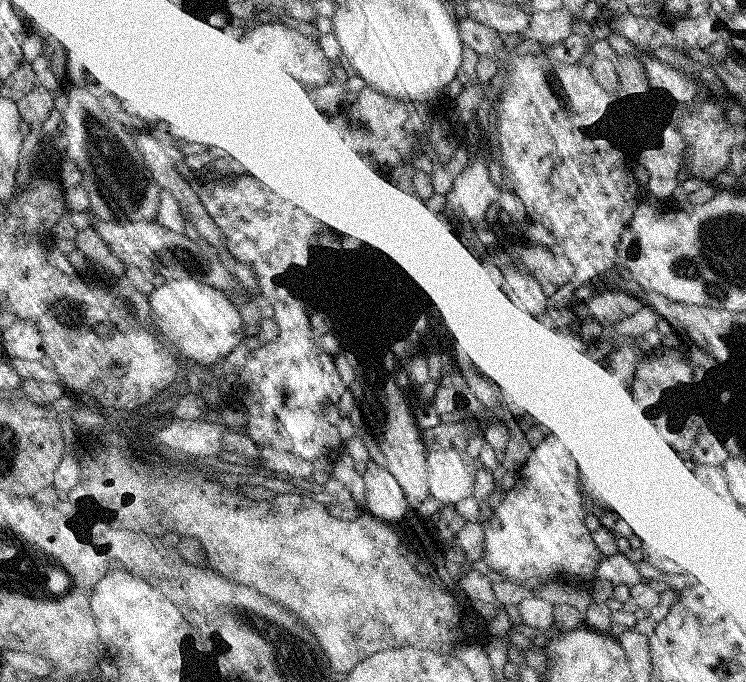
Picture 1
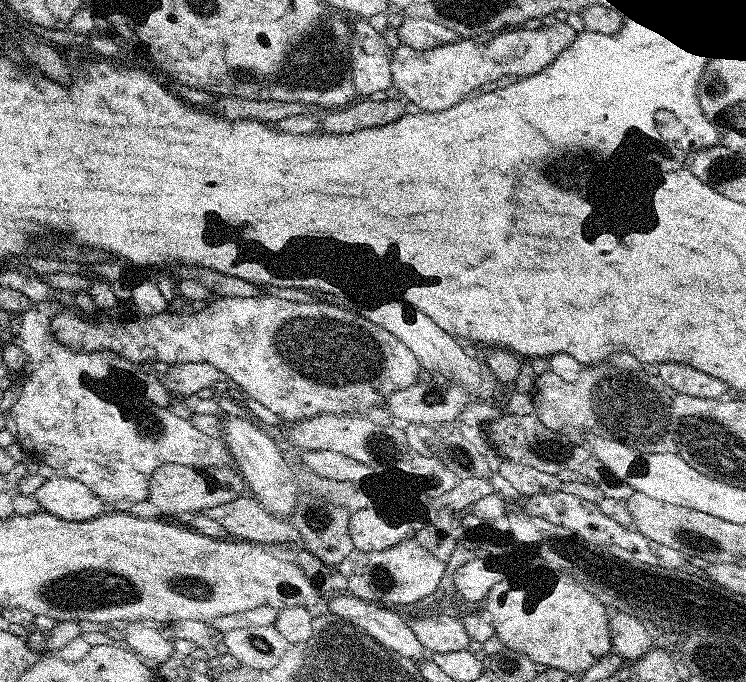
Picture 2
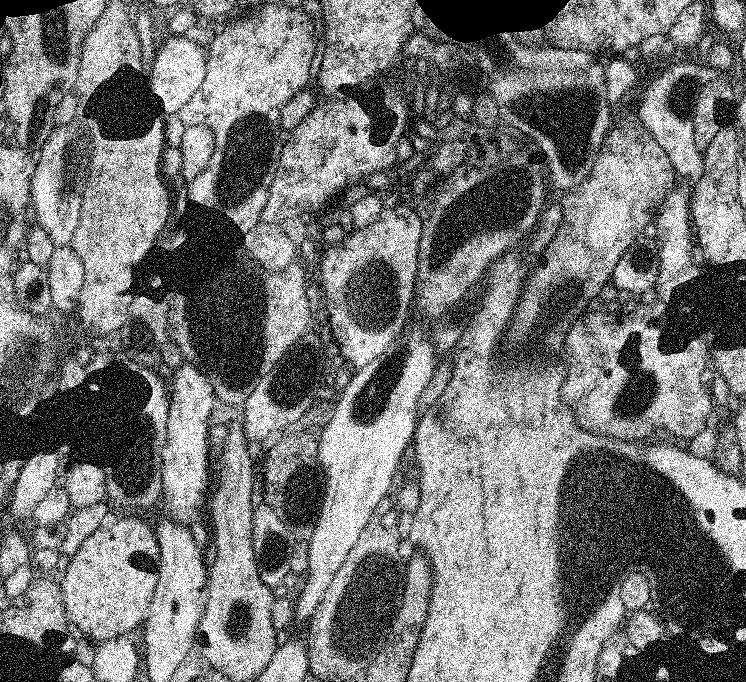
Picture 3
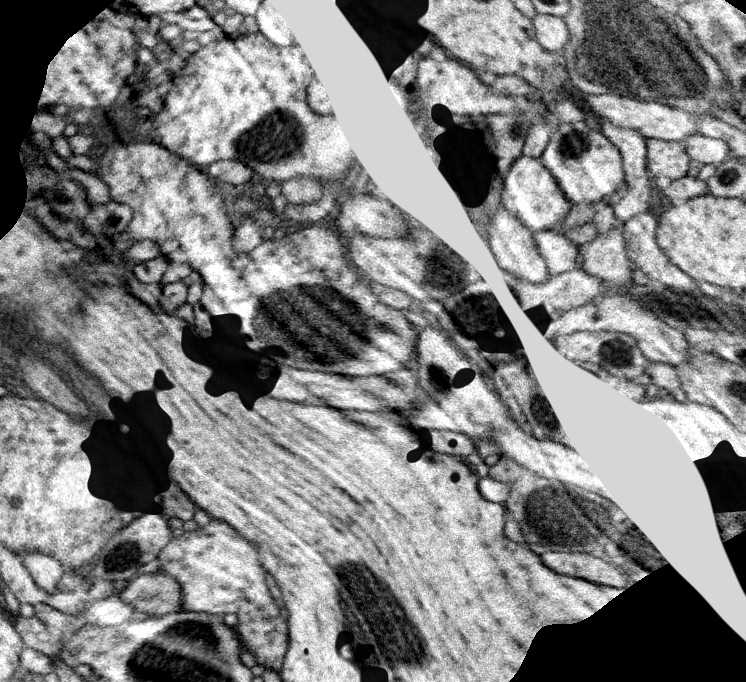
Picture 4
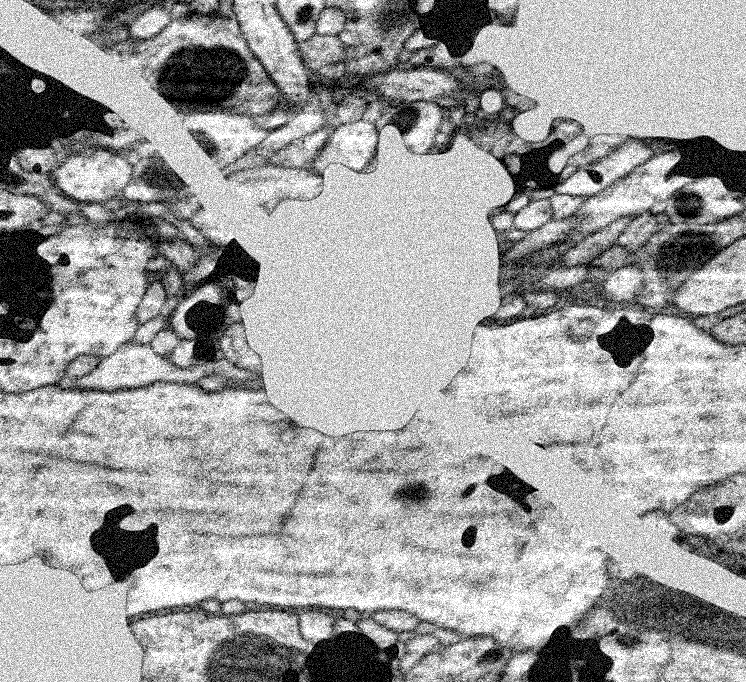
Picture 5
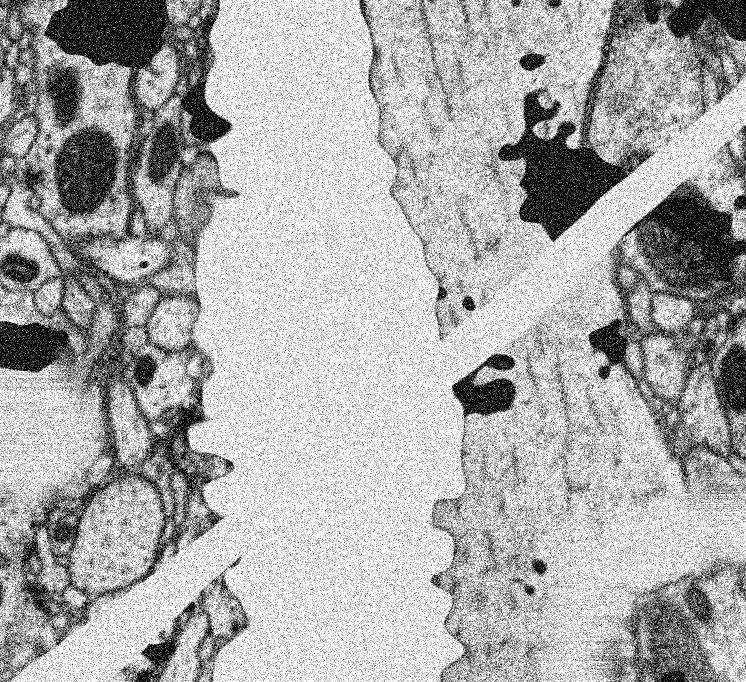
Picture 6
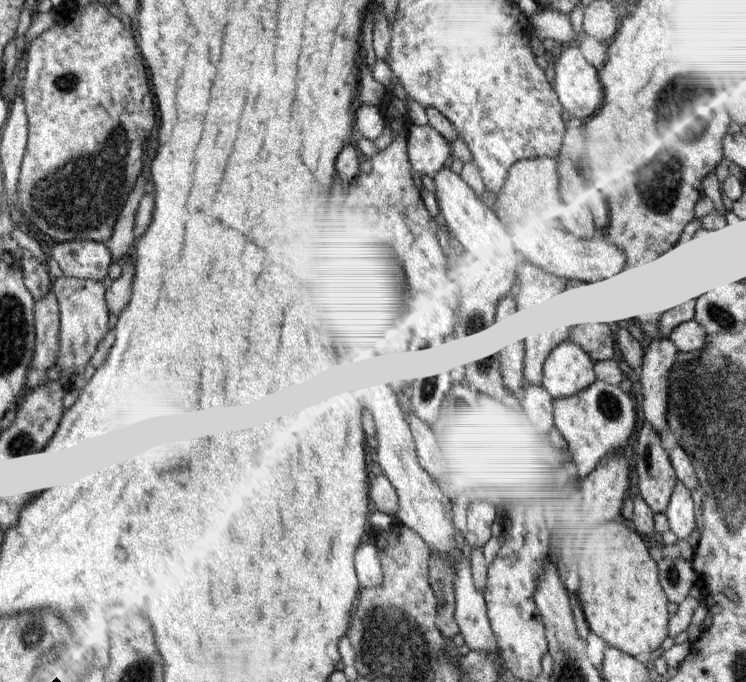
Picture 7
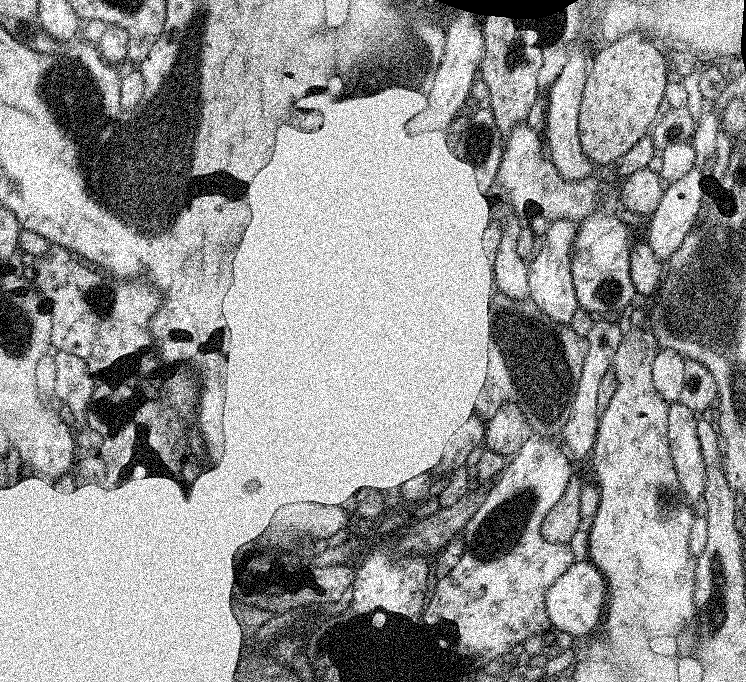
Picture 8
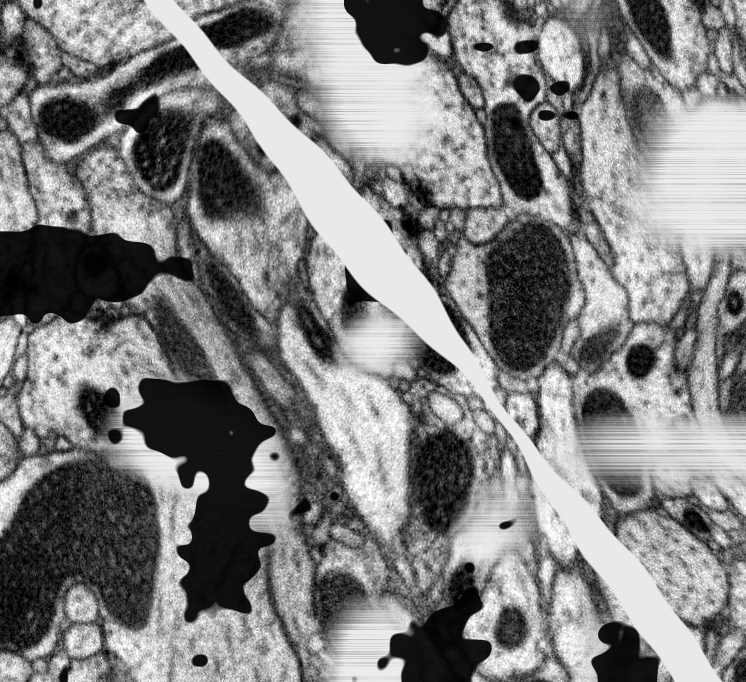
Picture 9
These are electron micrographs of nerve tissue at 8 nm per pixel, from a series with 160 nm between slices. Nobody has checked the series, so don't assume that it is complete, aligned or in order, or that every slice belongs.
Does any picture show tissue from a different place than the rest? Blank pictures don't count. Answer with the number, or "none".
1

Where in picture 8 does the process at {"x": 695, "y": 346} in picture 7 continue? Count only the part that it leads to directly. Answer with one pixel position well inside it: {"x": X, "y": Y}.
{"x": 668, "y": 371}

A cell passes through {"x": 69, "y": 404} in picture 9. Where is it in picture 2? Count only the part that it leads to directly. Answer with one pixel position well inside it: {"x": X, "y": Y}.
{"x": 439, "y": 79}

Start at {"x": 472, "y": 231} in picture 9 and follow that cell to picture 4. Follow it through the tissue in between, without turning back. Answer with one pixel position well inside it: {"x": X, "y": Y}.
{"x": 363, "y": 214}

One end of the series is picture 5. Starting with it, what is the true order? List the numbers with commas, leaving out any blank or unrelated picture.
5, 6, 7, 2, 4, 8, 3, 9

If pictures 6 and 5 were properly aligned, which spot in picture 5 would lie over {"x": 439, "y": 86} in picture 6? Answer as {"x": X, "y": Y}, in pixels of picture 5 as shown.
{"x": 125, "y": 461}

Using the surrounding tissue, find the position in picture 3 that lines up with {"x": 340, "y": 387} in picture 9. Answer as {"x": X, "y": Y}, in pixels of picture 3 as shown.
{"x": 401, "y": 369}

